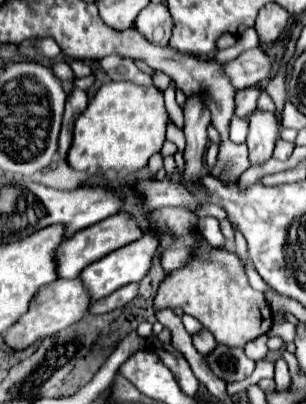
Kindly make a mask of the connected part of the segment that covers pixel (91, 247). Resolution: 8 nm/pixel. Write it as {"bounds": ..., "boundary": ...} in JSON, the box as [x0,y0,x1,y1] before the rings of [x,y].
{"bounds":[60,212,144,278],"boundary":[[[126,212],[114,214],[112,218],[106,218],[104,222],[98,222],[96,226],[88,226],[80,232],[76,232],[72,238],[68,238],[64,242],[64,246],[60,246],[60,276],[62,278],[78,278],[82,274],[82,270],[86,266],[90,266],[92,262],[108,256],[110,252],[136,242],[144,236],[144,230],[140,228],[140,224]]]}

